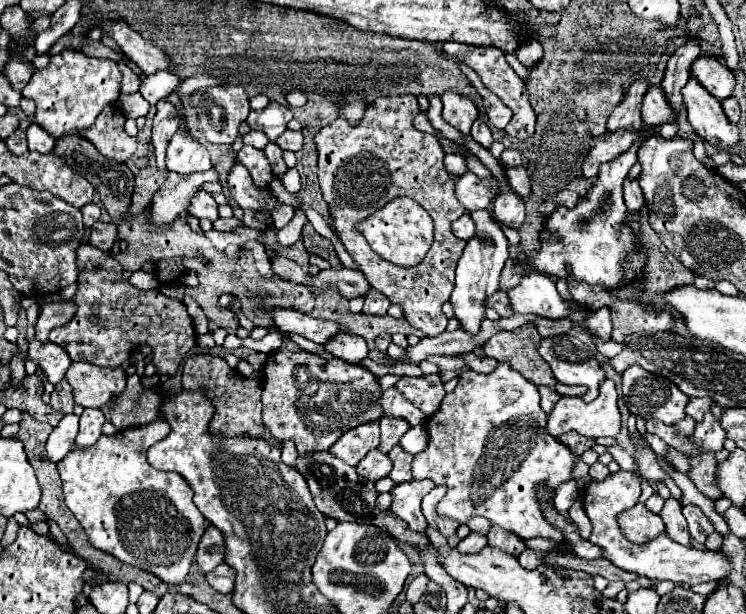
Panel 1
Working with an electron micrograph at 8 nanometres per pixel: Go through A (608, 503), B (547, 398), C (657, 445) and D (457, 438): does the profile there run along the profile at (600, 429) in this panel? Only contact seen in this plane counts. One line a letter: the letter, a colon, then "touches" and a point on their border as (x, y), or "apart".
A: apart
B: touches (554, 405)
C: apart
D: touches (545, 428)

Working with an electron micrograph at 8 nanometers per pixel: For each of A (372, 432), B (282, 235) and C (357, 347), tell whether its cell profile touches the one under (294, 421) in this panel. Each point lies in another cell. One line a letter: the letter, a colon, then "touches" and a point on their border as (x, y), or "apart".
A: touches (351, 429)
B: apart
C: touches (346, 361)

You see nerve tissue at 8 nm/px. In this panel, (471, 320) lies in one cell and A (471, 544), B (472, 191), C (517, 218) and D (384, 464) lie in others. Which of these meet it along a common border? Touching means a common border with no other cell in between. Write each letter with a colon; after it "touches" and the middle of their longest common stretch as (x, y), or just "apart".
A: apart
B: touches (478, 209)
C: touches (494, 217)
D: apart

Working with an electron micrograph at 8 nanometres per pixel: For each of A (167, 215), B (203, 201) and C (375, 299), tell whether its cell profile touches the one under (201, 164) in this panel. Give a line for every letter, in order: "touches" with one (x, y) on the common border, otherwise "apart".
A: touches (189, 173)
B: apart
C: apart

